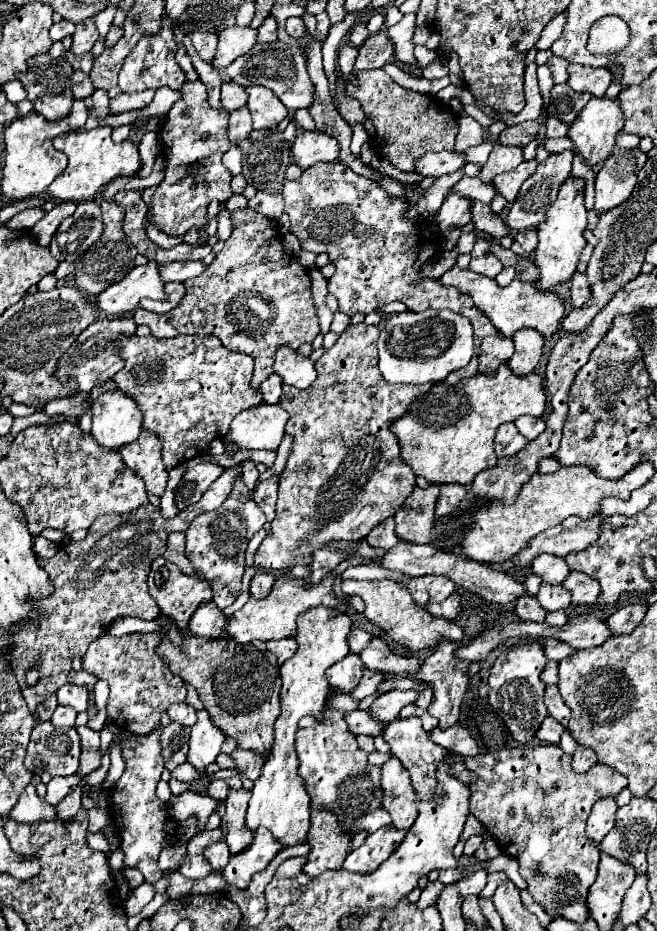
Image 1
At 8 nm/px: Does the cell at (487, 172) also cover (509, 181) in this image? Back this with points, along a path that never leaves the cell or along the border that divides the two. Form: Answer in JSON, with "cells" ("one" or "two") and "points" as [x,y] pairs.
{"cells":"two","points":[[492,181],[498,174],[503,174],[504,172],[514,170],[516,166],[519,166],[522,162],[525,162],[525,160]]}

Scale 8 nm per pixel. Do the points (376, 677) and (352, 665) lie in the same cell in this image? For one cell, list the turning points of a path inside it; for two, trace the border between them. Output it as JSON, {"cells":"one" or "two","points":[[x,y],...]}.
{"cells":"two","points":[[349,694],[352,693],[356,689],[356,686],[358,686],[358,684],[360,683],[365,667]]}

